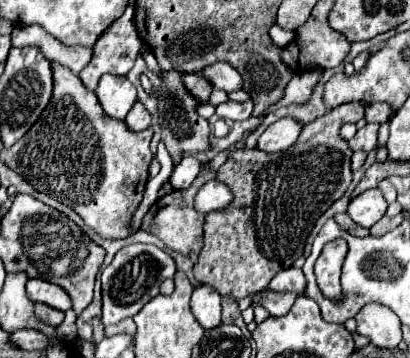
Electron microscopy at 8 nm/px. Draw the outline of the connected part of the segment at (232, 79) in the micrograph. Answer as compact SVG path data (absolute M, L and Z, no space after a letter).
M223 60L211 64L209 68L203 68L199 74L207 82L211 82L215 88L221 88L225 92L241 90L241 76L239 76L239 72L231 64L223 62Z

